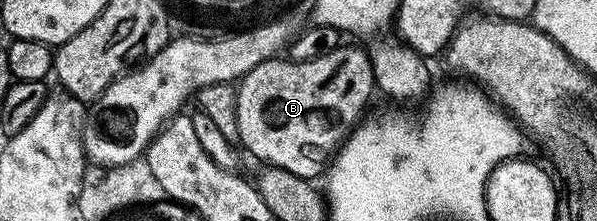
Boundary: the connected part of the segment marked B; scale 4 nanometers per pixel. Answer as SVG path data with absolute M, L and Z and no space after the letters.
M340 43L311 61L296 62L289 57L266 59L243 75L237 84L237 142L243 143L262 165L282 168L298 177L315 180L325 172L337 148L361 120L362 111L375 89L369 52L356 45Z

